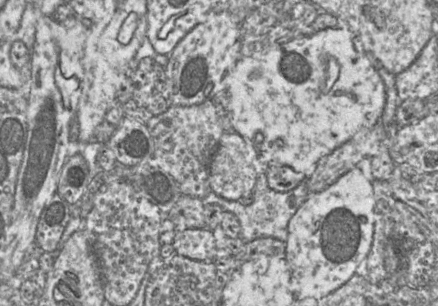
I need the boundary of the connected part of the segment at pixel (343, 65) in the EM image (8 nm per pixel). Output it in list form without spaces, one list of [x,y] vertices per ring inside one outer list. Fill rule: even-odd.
[[[325,28],[316,30],[308,36],[287,38],[287,41],[273,43],[251,56],[239,57],[233,71],[229,75],[229,84],[225,91],[228,92],[230,97],[229,111],[231,112],[232,129],[253,146],[259,163],[289,166],[296,172],[304,173],[306,179],[314,172],[318,161],[322,157],[350,140],[361,130],[371,128],[380,121],[386,102],[385,86],[378,74],[378,70],[367,57],[361,41],[349,29]]]

